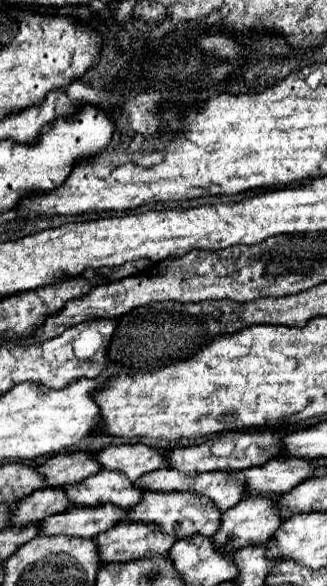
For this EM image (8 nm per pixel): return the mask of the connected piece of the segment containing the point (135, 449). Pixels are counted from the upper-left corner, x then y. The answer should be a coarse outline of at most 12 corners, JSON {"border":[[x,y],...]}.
{"border":[[142,443],[106,447],[104,469],[136,481],[168,467],[158,449]]}

